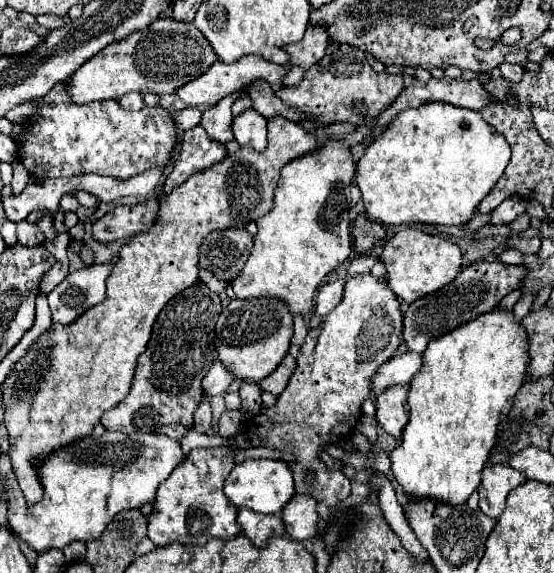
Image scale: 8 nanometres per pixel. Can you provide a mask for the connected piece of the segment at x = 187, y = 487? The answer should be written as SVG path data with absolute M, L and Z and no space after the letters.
M227 447L193 449L191 453L187 453L185 459L173 469L169 479L165 479L157 489L153 511L147 517L147 537L157 547L165 547L175 541L183 545L205 545L211 537L231 539L239 535L239 509L229 503L223 493L223 483L233 467L235 453Z

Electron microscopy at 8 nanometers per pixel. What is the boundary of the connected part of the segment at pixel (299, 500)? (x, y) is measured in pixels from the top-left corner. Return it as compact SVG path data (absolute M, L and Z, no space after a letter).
M297 493L283 509L285 531L295 541L307 541L317 535L317 499L307 493Z

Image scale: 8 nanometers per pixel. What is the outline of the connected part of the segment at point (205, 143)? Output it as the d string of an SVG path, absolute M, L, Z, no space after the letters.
M201 125L185 131L179 155L173 163L173 171L169 171L165 179L163 195L169 193L173 187L179 187L181 183L185 183L193 173L223 161L225 155L227 155L225 145L211 139Z

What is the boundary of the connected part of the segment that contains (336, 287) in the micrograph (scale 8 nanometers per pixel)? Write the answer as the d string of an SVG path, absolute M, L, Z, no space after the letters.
M335 281L335 283L323 285L323 287L319 289L319 293L317 293L313 313L325 317L329 311L333 311L333 309L341 303L341 297L343 297L343 285L345 285L343 281Z

